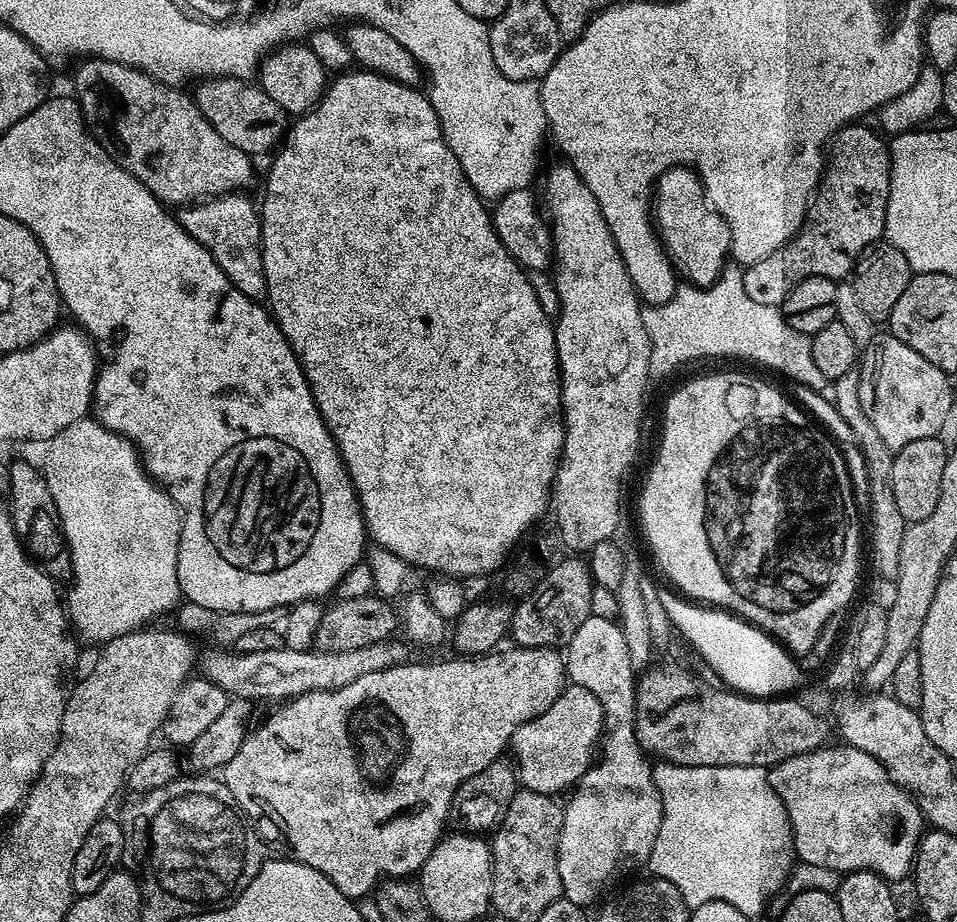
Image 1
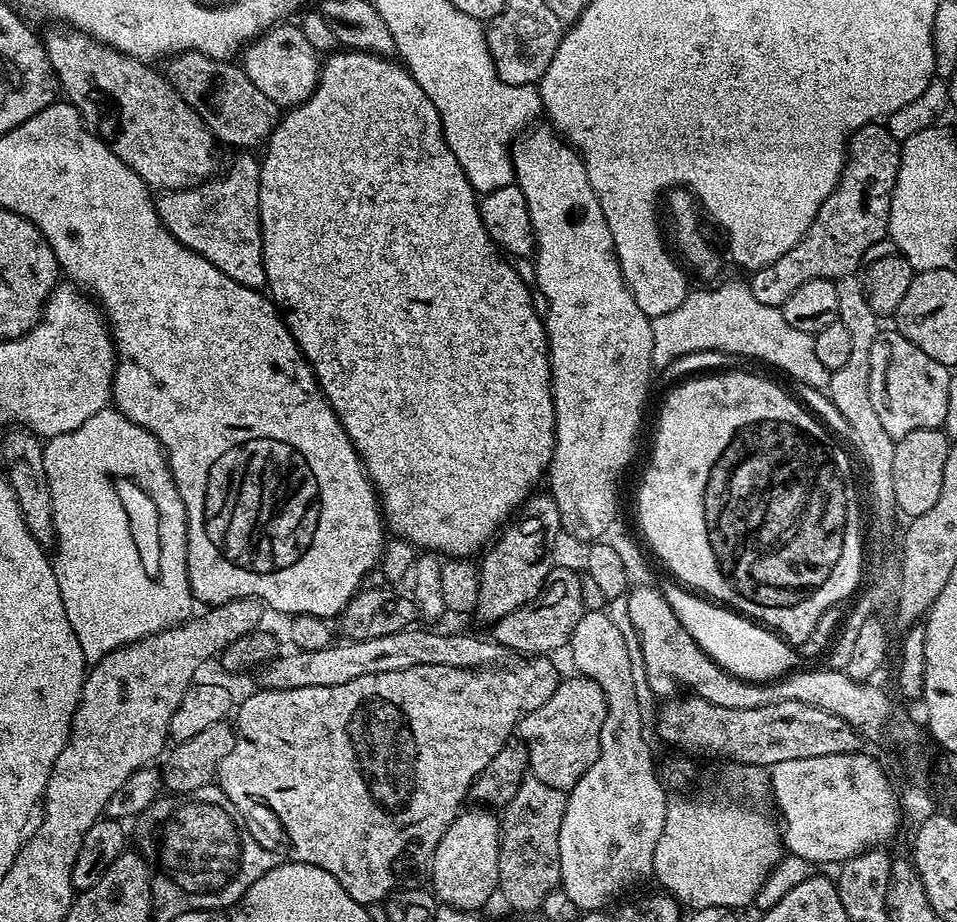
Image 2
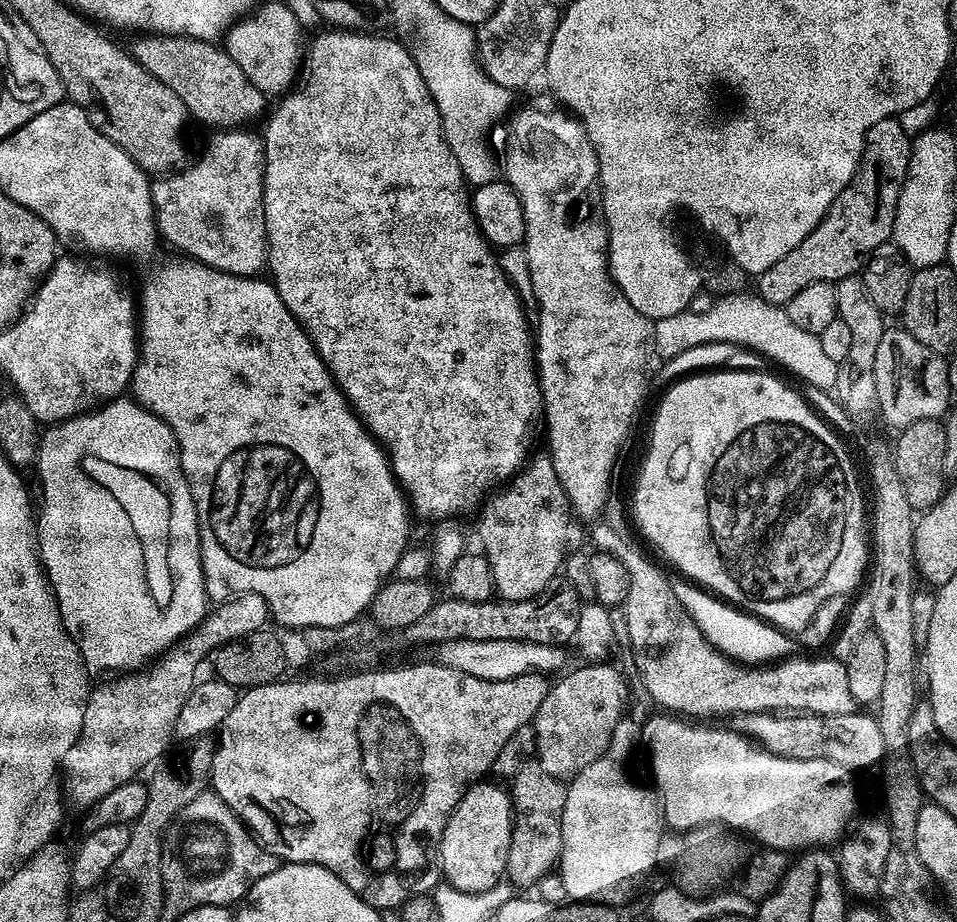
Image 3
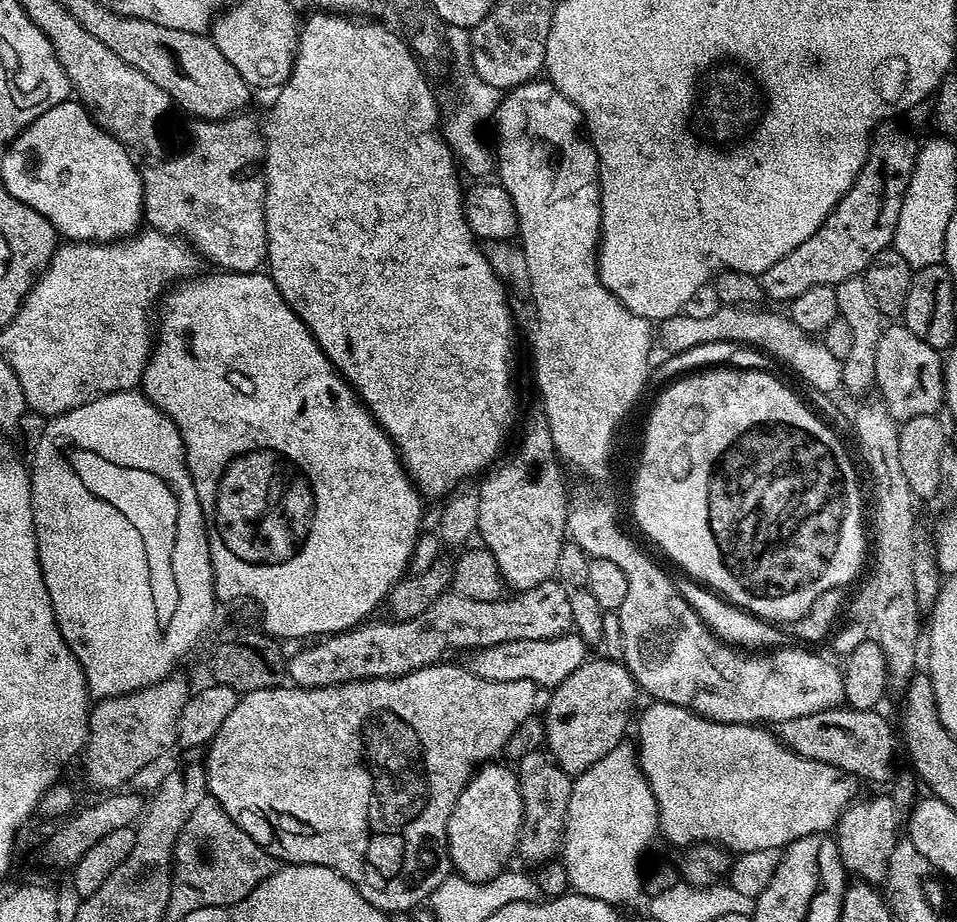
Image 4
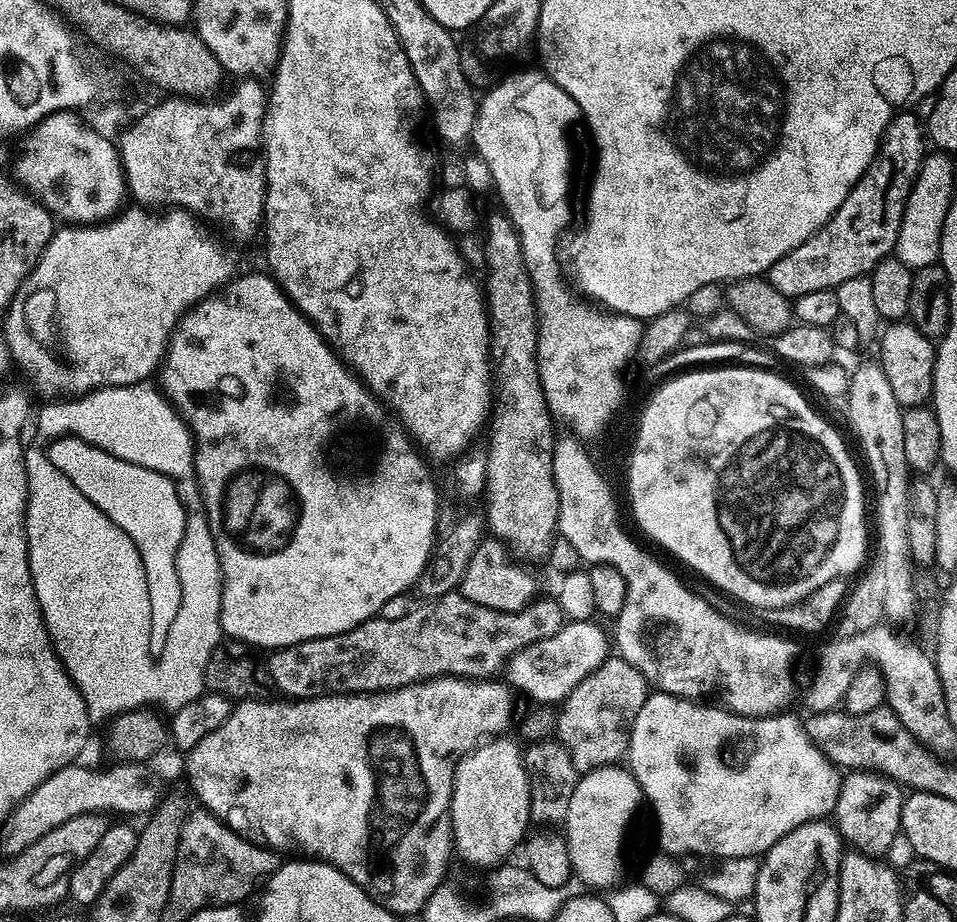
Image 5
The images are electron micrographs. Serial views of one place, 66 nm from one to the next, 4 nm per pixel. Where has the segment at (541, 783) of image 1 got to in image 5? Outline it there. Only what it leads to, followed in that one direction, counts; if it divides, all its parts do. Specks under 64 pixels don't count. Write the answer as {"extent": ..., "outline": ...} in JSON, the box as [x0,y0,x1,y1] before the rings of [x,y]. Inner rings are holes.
{"extent":[555,658,650,773],"outline":[[[609,658],[598,666],[559,705],[555,735],[570,754],[577,773],[606,768],[628,751],[628,736],[632,732],[634,718],[650,694],[650,685],[643,674],[634,670],[630,662]]]}

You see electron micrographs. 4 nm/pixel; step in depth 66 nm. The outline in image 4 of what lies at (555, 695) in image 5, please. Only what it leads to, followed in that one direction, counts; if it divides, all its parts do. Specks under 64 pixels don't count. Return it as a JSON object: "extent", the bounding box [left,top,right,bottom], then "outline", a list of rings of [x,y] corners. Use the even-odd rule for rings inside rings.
{"extent":[466,634,589,689],"outline":[[[569,634],[550,638],[549,640],[519,640],[518,642],[502,642],[489,648],[478,648],[471,653],[472,661],[466,664],[468,671],[478,678],[486,678],[494,682],[514,682],[529,680],[541,689],[557,688],[574,670],[578,670],[585,660],[589,659],[589,645],[578,634]]]}

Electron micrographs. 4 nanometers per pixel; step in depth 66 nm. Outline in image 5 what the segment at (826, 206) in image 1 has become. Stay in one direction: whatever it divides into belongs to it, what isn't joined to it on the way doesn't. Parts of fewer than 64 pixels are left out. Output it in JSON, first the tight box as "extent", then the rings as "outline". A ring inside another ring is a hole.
{"extent":[766,110,926,298],"outline":[[[912,110],[898,113],[886,126],[876,157],[852,187],[846,202],[802,246],[790,250],[768,268],[766,279],[773,288],[789,298],[805,296],[813,290],[835,290],[850,278],[868,276],[880,260],[893,255],[906,202],[923,166],[924,144],[926,132],[921,117]]]}

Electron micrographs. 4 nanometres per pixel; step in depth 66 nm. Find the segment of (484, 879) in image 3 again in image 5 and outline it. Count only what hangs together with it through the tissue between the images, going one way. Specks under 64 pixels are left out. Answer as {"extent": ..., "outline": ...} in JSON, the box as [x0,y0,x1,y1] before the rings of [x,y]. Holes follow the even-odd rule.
{"extent":[450,739,530,870],"outline":[[[489,739],[479,748],[468,753],[456,767],[456,784],[452,787],[452,807],[450,809],[450,827],[452,843],[457,857],[461,856],[468,864],[476,868],[492,870],[503,865],[512,851],[521,847],[530,828],[530,782],[524,769],[522,748],[515,739]]]}

